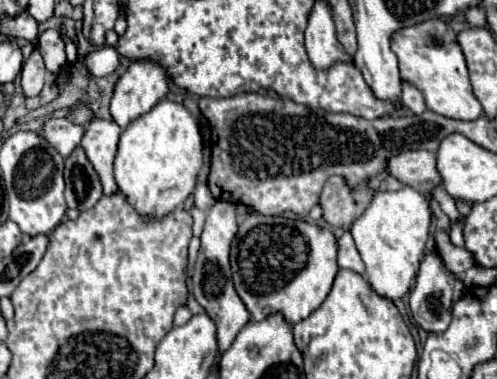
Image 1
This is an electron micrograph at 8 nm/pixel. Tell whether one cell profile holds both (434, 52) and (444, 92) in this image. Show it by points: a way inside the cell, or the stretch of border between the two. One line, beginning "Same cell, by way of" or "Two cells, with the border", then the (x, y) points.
Same cell, by way of (440, 84)

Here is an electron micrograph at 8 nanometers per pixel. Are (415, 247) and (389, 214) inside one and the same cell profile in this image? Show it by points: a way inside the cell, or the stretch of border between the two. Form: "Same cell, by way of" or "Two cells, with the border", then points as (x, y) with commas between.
Same cell, by way of (396, 232)

